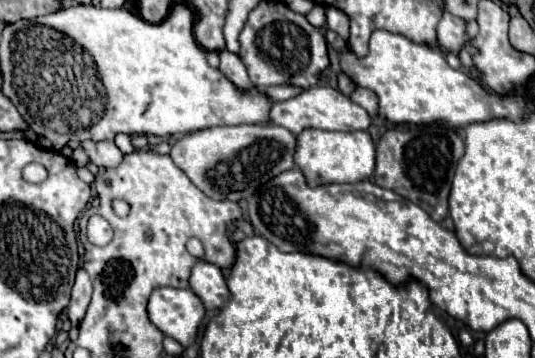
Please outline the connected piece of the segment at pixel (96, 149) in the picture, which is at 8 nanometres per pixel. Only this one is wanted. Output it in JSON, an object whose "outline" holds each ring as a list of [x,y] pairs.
{"outline":[[[85,140],[83,144],[77,144],[75,146],[81,146],[89,160],[99,166],[99,168],[115,168],[121,164],[121,158],[123,158],[123,152],[115,146],[115,142],[95,142],[95,140]]]}

